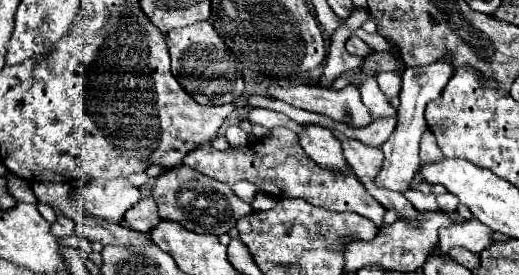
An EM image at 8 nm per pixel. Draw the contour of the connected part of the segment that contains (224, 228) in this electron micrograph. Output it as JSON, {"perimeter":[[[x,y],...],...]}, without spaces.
{"perimeter":[[[188,166],[164,170],[156,178],[152,198],[158,204],[158,214],[162,220],[180,222],[186,230],[192,230],[196,234],[228,234],[242,216],[252,212],[252,206],[242,202],[228,184],[204,178],[200,172],[192,172]]]}

